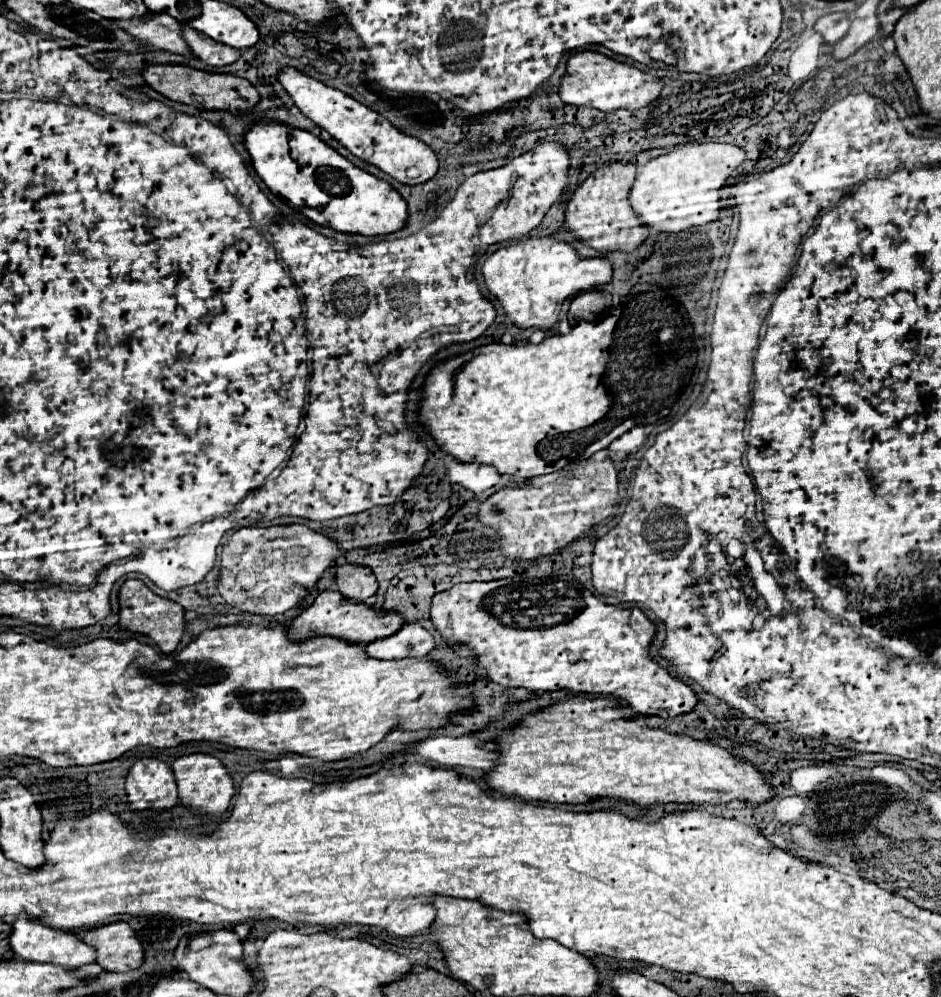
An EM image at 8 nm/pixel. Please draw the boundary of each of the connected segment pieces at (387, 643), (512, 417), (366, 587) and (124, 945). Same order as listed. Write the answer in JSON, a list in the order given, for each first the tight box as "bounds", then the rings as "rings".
[{"bounds":[366,623,436,659],"rings":[[[418,623],[404,625],[398,633],[386,639],[372,641],[366,645],[366,653],[374,659],[406,659],[406,657],[426,657],[436,649],[432,635]]]},{"bounds":[420,313,626,479],"rings":[[[610,313],[600,321],[580,323],[566,335],[546,337],[538,345],[492,343],[466,355],[452,357],[446,363],[440,363],[426,377],[420,421],[440,447],[462,463],[492,465],[502,471],[502,475],[518,475],[522,479],[544,475],[542,459],[536,451],[536,445],[542,439],[586,429],[604,419],[612,409],[614,399],[608,393],[610,385],[608,379],[604,379],[604,371],[610,361],[614,335],[618,335],[618,331],[626,331],[626,323],[618,323],[618,315]]]},{"bounds":[336,563,378,601],"rings":[[[344,563],[336,569],[336,585],[346,599],[354,601],[366,601],[378,591],[378,581],[372,569],[354,563]]]},{"bounds":[82,921,144,973],"rings":[[[116,921],[90,929],[82,937],[82,941],[96,949],[96,963],[102,965],[106,971],[126,973],[138,969],[144,961],[144,949],[134,929],[126,921]]]}]

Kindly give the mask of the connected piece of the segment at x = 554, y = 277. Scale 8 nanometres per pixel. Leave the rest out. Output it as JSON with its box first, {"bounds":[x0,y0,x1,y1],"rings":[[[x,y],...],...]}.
{"bounds":[482,237,612,329],"rings":[[[528,237],[492,253],[482,265],[482,275],[488,291],[500,301],[516,327],[550,329],[566,299],[610,283],[612,265],[602,257],[581,260],[568,243],[554,241],[554,237]]]}

